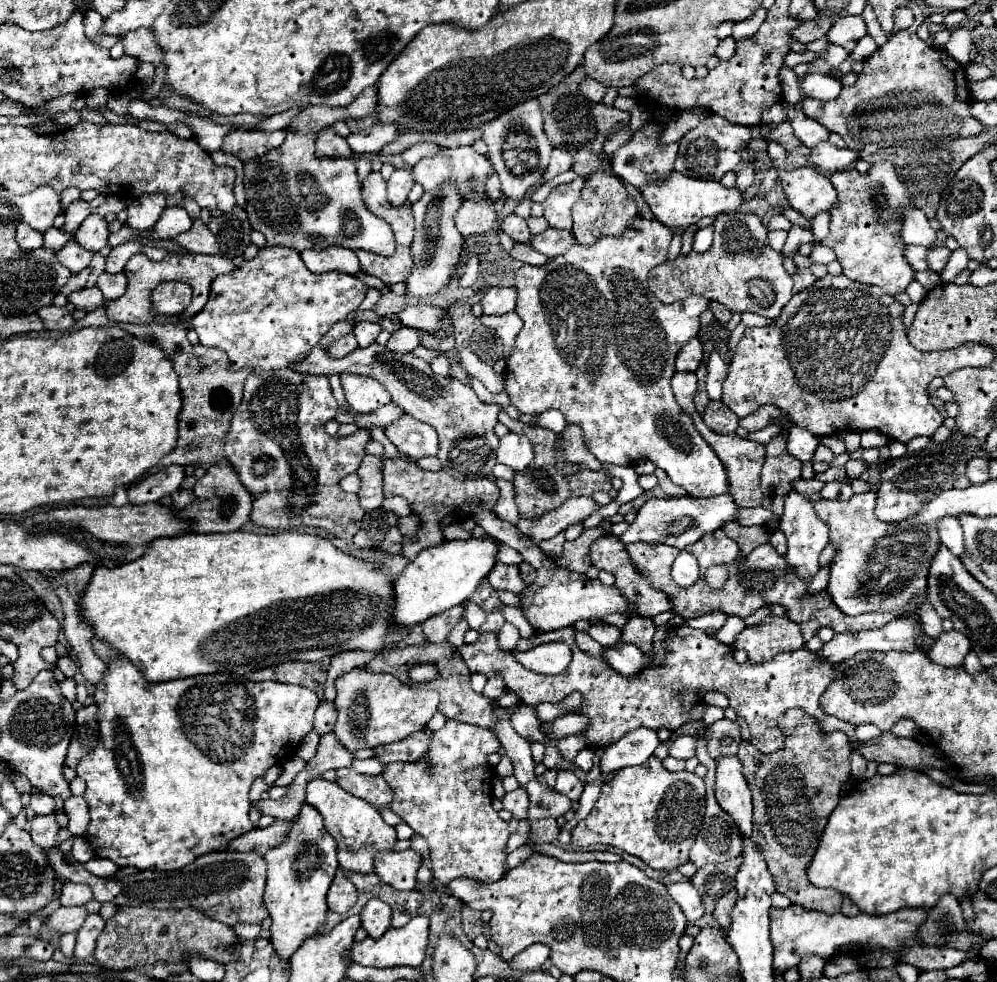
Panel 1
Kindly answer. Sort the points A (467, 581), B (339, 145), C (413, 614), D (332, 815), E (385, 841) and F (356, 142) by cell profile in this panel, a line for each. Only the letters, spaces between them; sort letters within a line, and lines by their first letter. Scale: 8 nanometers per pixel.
A C
B
D E
F

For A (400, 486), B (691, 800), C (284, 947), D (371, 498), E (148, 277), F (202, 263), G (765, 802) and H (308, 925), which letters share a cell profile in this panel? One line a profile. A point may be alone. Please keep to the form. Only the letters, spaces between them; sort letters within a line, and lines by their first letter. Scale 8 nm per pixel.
A
B
C H
D
E F
G

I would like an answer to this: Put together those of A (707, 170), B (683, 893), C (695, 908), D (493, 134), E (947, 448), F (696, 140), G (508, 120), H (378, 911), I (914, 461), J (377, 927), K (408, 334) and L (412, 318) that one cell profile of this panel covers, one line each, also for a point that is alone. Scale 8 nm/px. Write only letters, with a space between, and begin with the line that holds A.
A F
B C
D G
E I
H J
K
L

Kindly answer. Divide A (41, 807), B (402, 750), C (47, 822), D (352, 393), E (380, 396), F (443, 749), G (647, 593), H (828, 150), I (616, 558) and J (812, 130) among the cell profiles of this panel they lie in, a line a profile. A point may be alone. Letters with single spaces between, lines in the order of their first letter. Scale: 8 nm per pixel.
A
B
C
D E
F
G I
H
J

